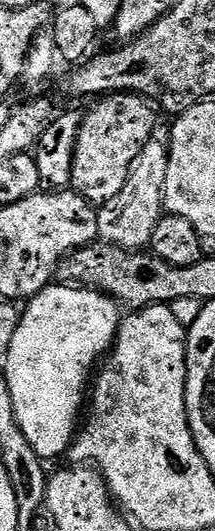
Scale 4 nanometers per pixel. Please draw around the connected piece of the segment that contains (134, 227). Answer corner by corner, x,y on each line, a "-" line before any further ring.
155,137
144,145
140,157
132,161
128,181
124,189
112,201
101,204
98,213
98,239
111,243
113,247
123,247
125,251
140,251
149,248
152,229
162,220
164,214
164,181
168,177
168,157
170,148
161,138

